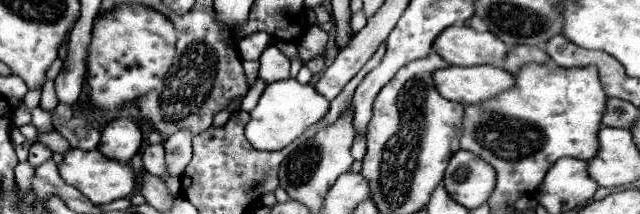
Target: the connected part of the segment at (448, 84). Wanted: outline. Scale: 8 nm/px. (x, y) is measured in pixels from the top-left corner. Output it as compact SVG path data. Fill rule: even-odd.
M447 66L433 72L437 92L459 104L475 104L487 100L513 86L513 76L497 66Z

